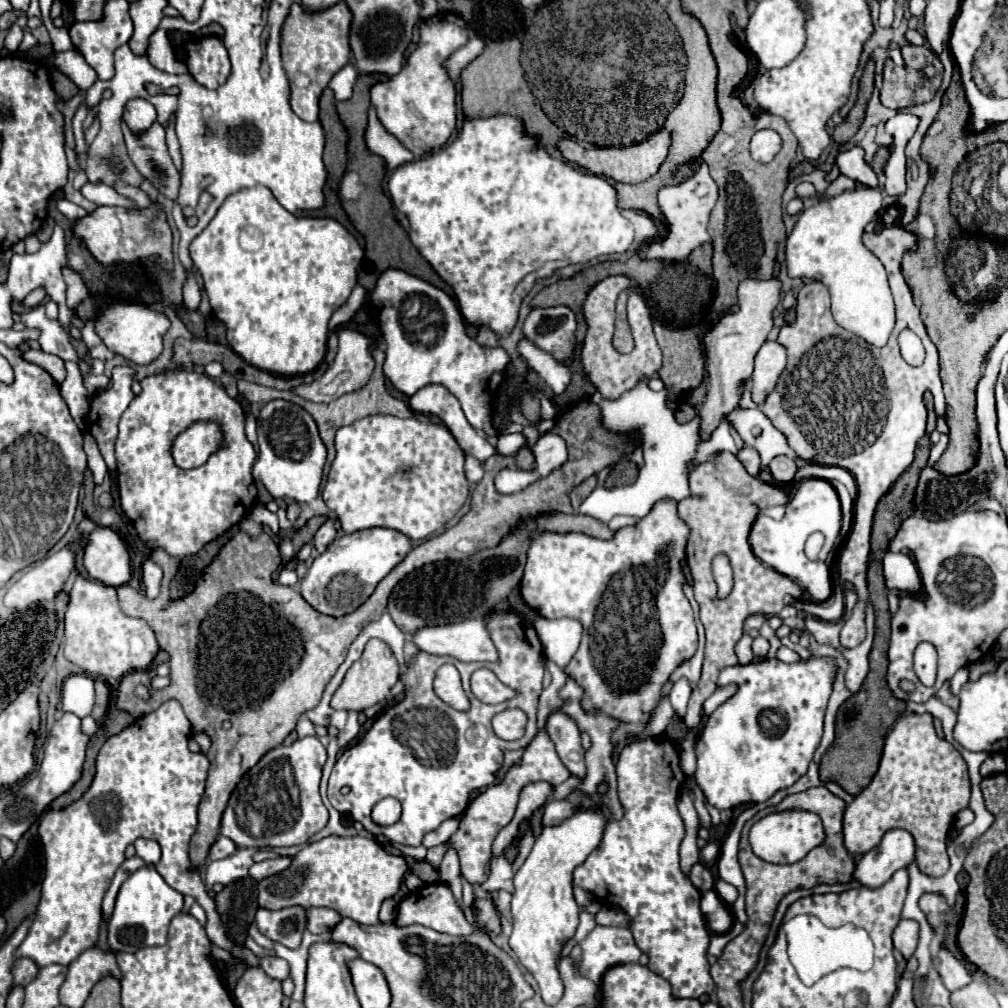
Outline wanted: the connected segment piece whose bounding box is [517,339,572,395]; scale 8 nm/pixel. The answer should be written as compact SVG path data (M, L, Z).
M522 339L517 348L520 355L524 357L526 365L534 369L552 387L556 395L566 391L566 387L570 385L570 377L572 377L568 367L560 365L554 357L548 357L548 353L540 353L540 349L536 349L536 346L526 339Z

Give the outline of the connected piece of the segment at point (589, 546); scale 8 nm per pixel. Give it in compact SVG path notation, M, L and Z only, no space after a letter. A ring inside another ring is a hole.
M662 499L646 517L636 525L618 529L612 539L596 539L582 533L542 533L532 539L528 549L520 585L522 597L546 619L570 617L582 623L582 643L566 665L566 675L584 689L580 699L584 711L604 713L620 723L612 733L612 743L638 737L648 727L652 711L660 703L662 687L668 683L672 671L692 659L698 649L694 611L682 591L686 577L680 563L686 557L688 535L690 527L678 515L678 501Z

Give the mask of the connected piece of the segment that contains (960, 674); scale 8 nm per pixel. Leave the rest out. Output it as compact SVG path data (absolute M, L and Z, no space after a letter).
M964 667L964 669L958 669L956 671L956 675L950 679L950 691L954 693L954 695L958 695L960 693L960 689L962 689L962 685L968 681L968 667Z

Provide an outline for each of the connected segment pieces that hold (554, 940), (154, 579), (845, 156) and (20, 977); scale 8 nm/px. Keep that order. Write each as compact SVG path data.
M608 809L602 811L578 811L564 825L544 827L542 835L536 839L532 853L526 863L518 869L514 877L514 897L512 897L512 921L514 931L510 935L510 947L520 959L520 963L538 981L542 999L554 1005L564 995L564 983L558 971L562 959L562 947L574 937L578 927L580 907L572 895L572 873L586 857L598 847L604 825L610 821Z
M148 559L142 567L142 583L144 583L144 591L148 597L156 597L160 593L160 581L163 578L162 568L154 563L152 559Z
M852 147L836 157L836 165L840 167L840 173L866 185L866 187L878 187L880 181L872 167L864 161L864 149L862 147Z
M16 959L14 967L12 967L12 977L14 977L12 987L16 987L16 985L26 987L36 977L36 973L38 973L38 969L36 969L36 965L32 965L32 961Z

